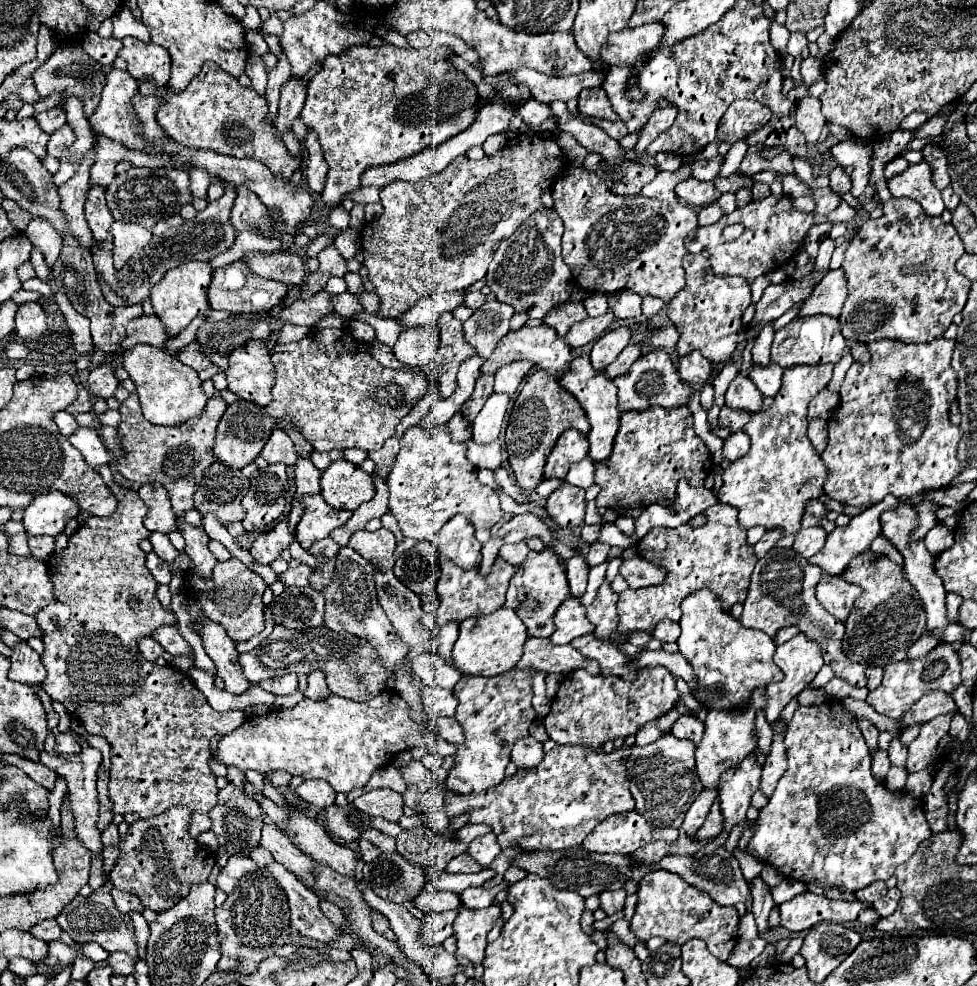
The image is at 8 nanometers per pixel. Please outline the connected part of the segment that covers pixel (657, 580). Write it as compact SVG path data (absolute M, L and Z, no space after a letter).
M640 556L622 558L620 574L624 576L624 580L628 582L630 588L662 584L662 580L664 580L664 570L658 566L652 566L648 560L644 560Z

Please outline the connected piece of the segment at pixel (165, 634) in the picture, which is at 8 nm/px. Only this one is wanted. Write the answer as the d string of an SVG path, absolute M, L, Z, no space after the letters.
M162 626L152 634L166 652L170 652L172 656L190 656L194 658L194 650L192 646L184 640L184 636L178 632L176 626Z

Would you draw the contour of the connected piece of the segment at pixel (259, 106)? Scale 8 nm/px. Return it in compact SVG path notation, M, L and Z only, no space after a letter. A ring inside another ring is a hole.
M206 62L186 90L166 98L166 104L156 112L156 120L174 142L234 158L260 160L272 170L272 174L290 178L298 168L298 160L288 154L286 146L276 136L274 126L264 120L266 110L264 96L258 96L252 88L240 86L234 76L226 74L214 62Z

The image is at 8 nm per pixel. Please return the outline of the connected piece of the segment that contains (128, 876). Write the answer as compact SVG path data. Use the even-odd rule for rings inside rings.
M184 806L168 808L156 818L136 820L130 824L126 836L120 840L120 856L110 872L110 880L118 890L130 892L140 898L142 906L150 910L168 910L182 900L192 884L208 880L214 868L214 854L196 844L188 834L190 810Z

